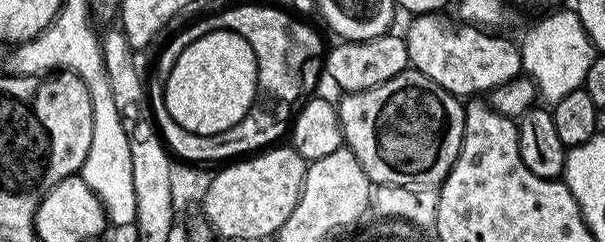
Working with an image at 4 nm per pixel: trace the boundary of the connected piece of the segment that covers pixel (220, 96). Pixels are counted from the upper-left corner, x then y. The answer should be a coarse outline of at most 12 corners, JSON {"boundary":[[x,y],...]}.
{"boundary":[[230,29],[179,51],[161,90],[198,135],[233,129],[259,93],[253,45]]}

